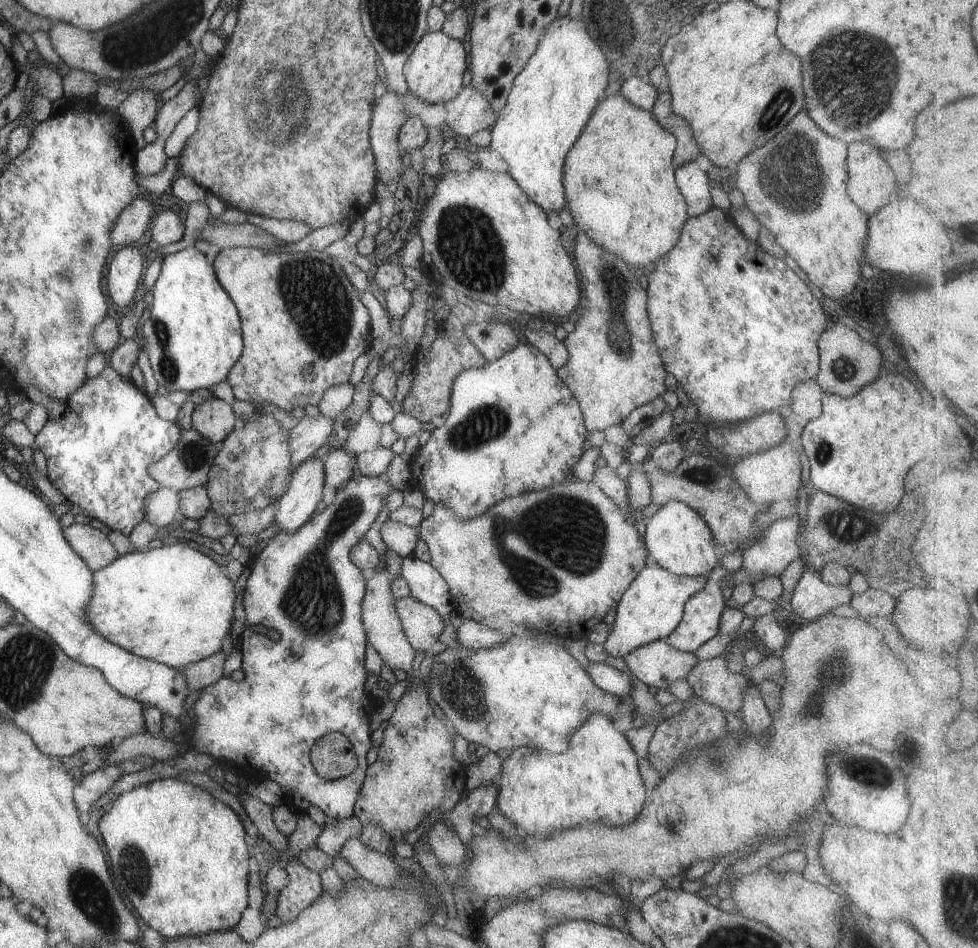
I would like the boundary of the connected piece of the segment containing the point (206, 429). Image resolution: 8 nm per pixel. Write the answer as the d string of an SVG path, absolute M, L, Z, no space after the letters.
M216 397L208 398L195 406L193 429L219 444L235 429L236 416L232 405Z

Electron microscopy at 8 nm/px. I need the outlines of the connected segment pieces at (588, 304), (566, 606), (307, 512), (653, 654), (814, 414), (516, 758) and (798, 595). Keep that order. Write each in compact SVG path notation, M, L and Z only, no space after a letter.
M582 231L576 240L574 258L582 276L586 311L576 320L575 330L570 332L563 342L568 350L569 360L556 372L578 400L587 432L604 431L610 426L621 424L634 408L647 404L656 396L663 396L667 390L667 373L654 340L652 324L648 317L647 290L640 284L638 271L620 256L598 246Z
M571 479L563 484L554 484L540 490L540 492L526 492L514 498L506 498L498 502L494 508L488 508L482 516L472 518L471 520L460 520L452 508L446 508L444 504L434 506L432 514L424 518L420 524L419 536L428 546L431 555L431 564L433 568L446 580L450 593L453 598L453 608L464 619L471 619L492 630L508 630L506 624L512 624L510 628L518 625L524 625L528 629L538 630L543 637L555 638L584 638L588 636L592 628L598 623L602 623L608 612L618 605L618 600L626 592L626 588L632 583L632 580L638 576L638 572L649 562L649 553L645 546L644 538L638 532L636 524L628 520L622 512L622 508L607 496L593 481L582 482L582 480Z
M310 457L298 466L288 492L276 506L278 532L292 534L308 522L324 496L324 480L324 458Z
M664 639L648 642L622 660L629 674L653 691L670 688L675 680L685 680L698 662L694 653L677 650Z
M814 379L800 382L791 391L790 407L802 422L815 420L822 413L822 388Z
M596 712L584 720L570 736L568 748L557 754L547 752L542 748L514 750L503 762L498 786L498 810L507 821L516 824L518 830L524 830L526 834L548 838L556 830L570 830L578 826L584 820L590 822L602 822L606 826L624 826L640 814L648 799L648 791L639 768L639 760L632 745L624 735L617 729L614 720L608 716Z
M810 567L798 580L794 596L787 607L793 611L792 615L808 622L827 615L834 606L850 604L852 598L853 593L848 585L826 585L822 582L819 572Z

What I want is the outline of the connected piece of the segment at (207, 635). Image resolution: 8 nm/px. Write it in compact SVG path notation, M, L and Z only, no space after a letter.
M187 544L145 548L120 555L105 568L93 572L92 598L86 606L86 620L92 632L100 634L104 640L131 654L179 670L222 649L224 637L231 633L235 623L234 584L224 568Z

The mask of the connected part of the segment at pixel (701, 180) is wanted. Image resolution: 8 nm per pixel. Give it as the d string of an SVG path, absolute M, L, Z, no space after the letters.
M696 161L687 162L675 169L680 192L687 202L687 215L695 217L713 207L711 187L714 182L702 171Z

